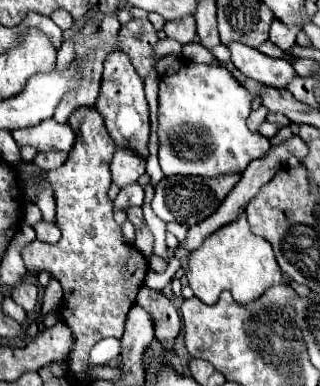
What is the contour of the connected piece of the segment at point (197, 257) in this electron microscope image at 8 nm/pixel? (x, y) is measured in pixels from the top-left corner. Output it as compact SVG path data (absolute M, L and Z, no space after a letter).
M239 214L237 220L215 230L211 236L203 240L199 248L195 248L189 254L185 276L195 296L205 304L215 304L223 290L229 290L239 304L247 304L259 298L269 286L285 282L271 244L251 234L245 214Z

